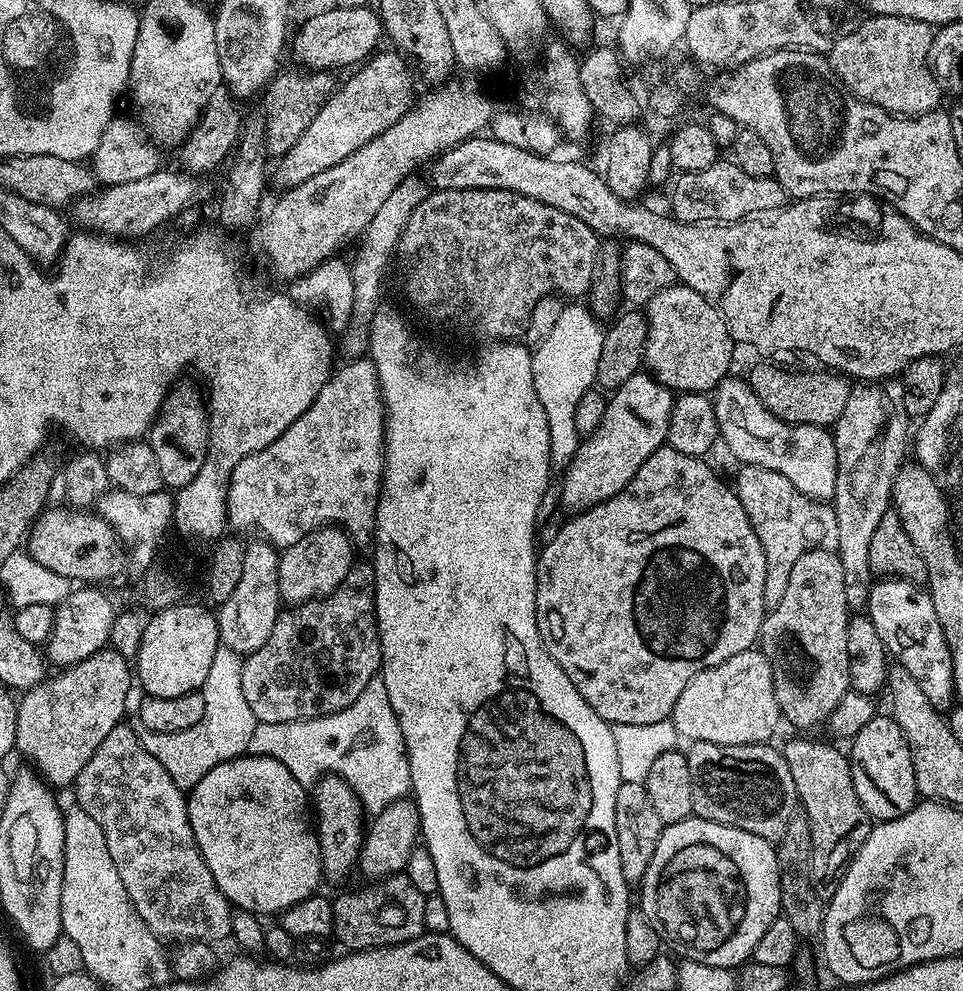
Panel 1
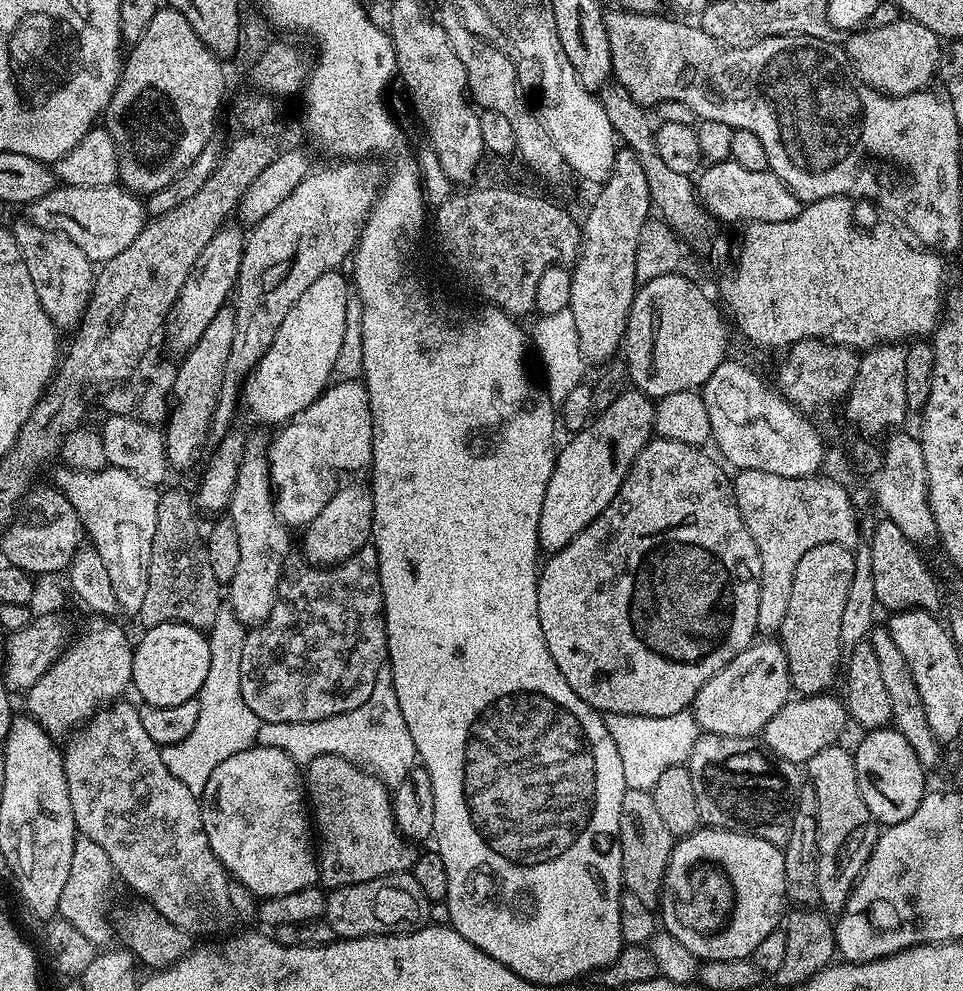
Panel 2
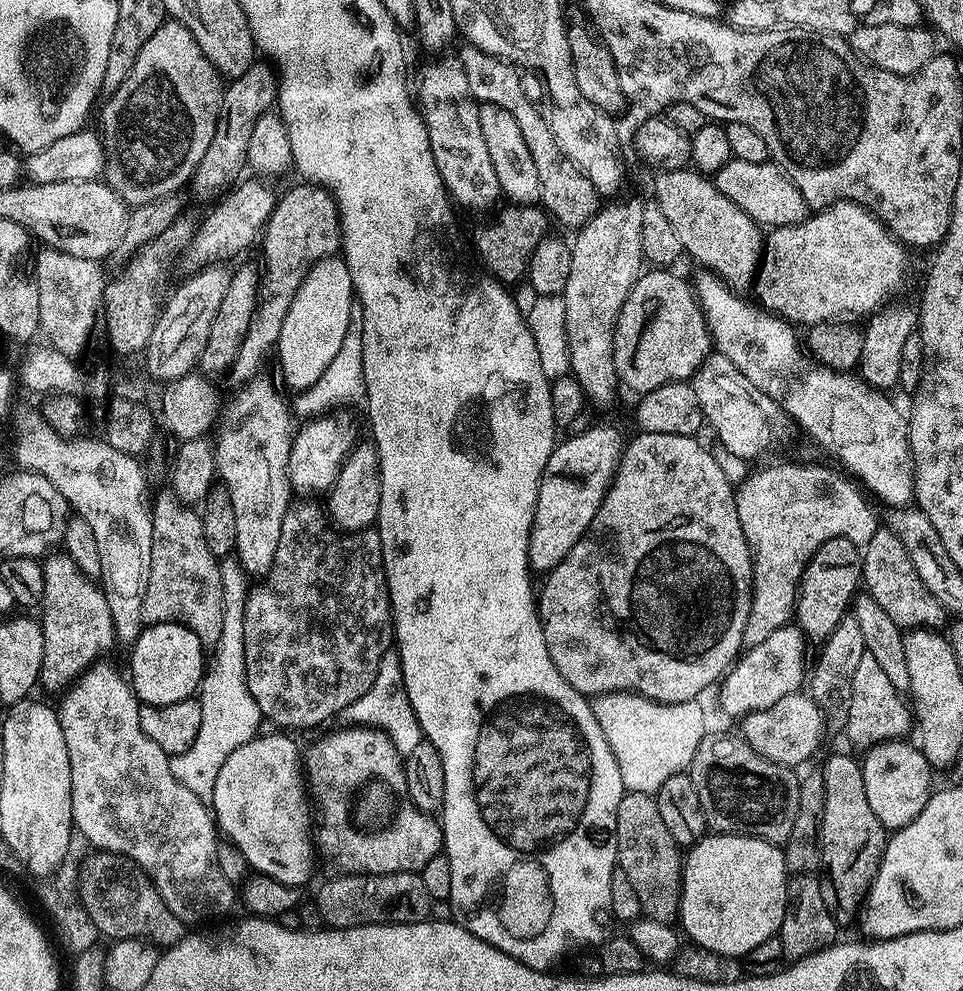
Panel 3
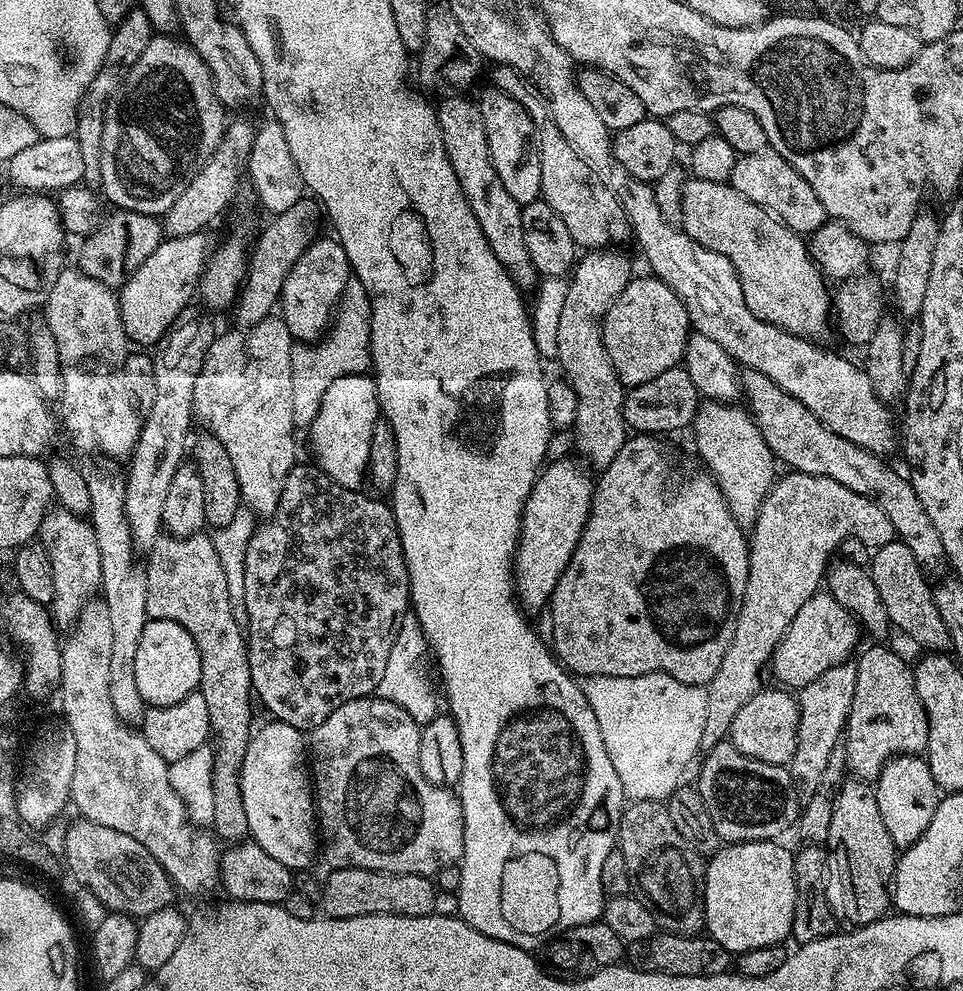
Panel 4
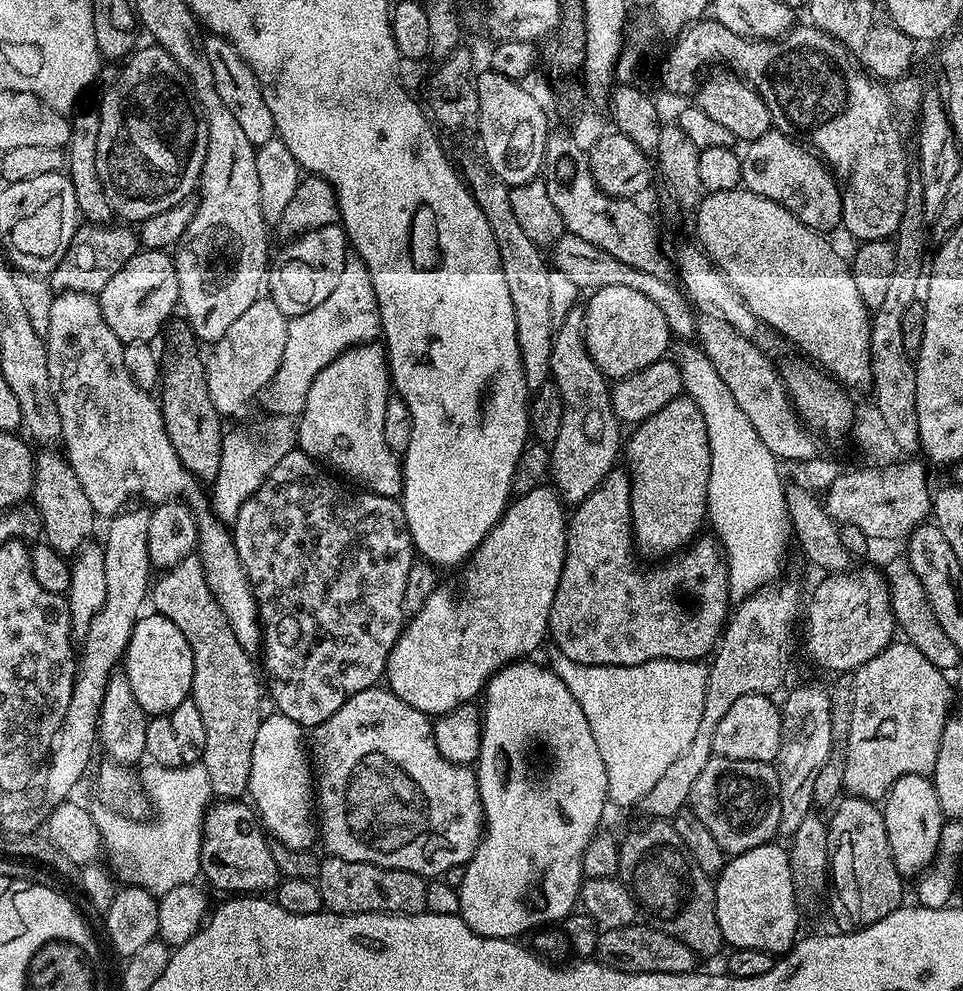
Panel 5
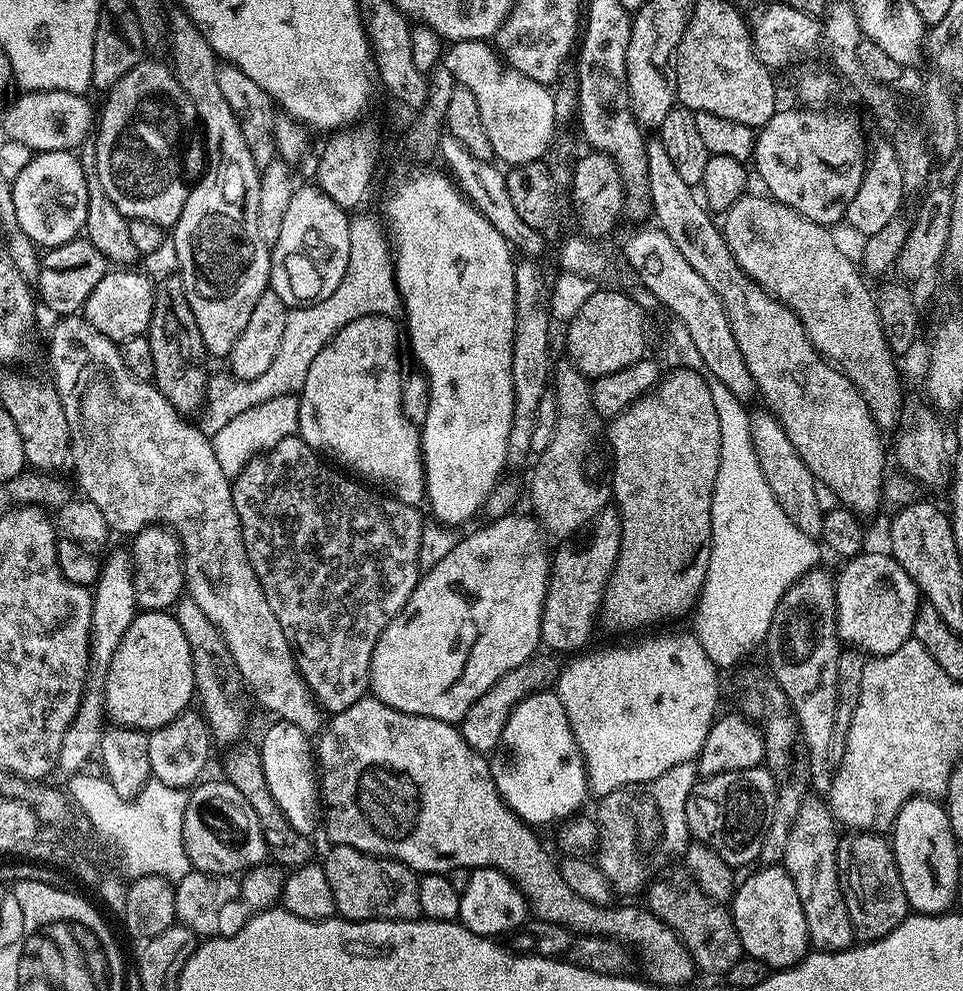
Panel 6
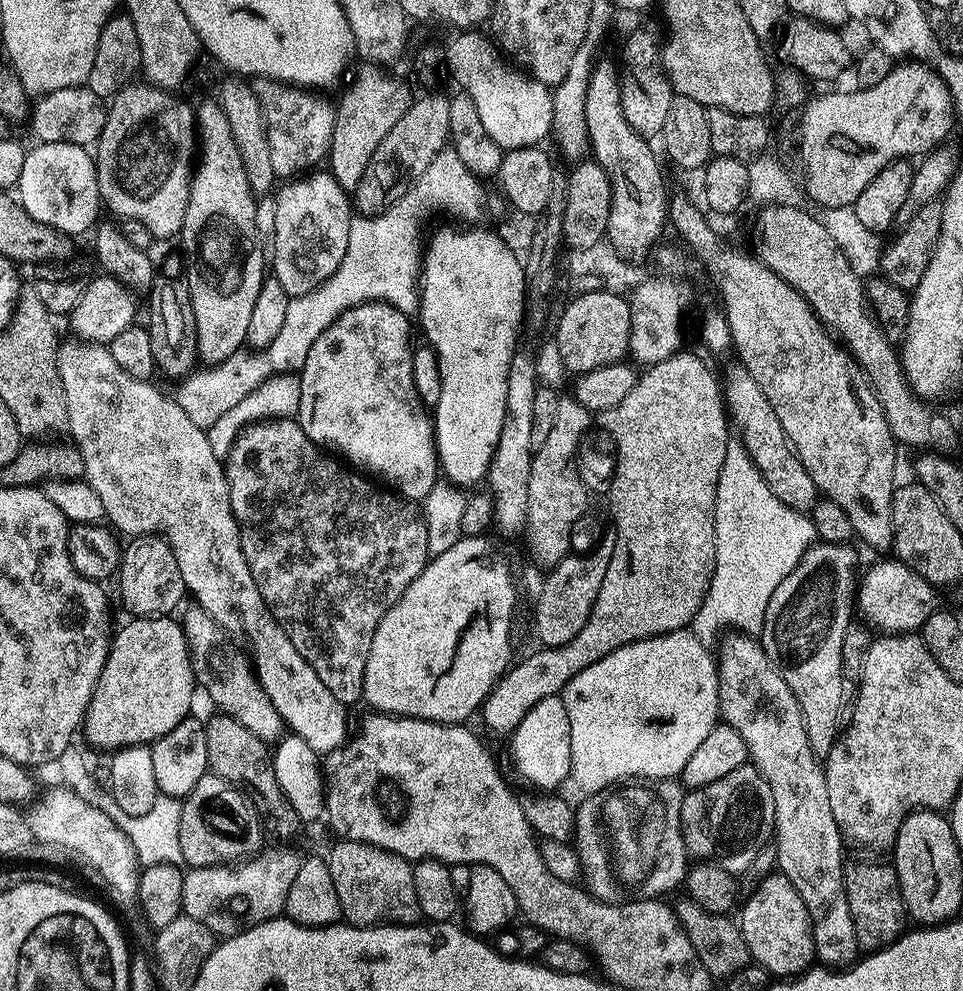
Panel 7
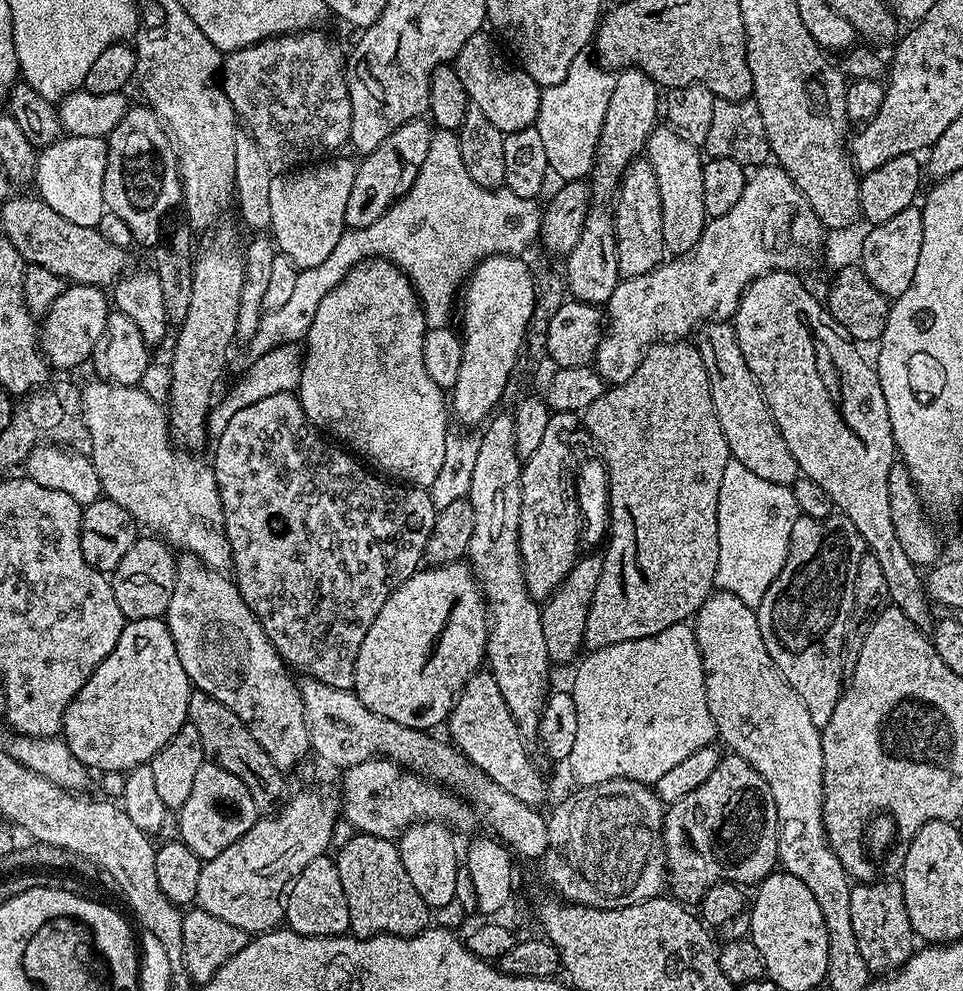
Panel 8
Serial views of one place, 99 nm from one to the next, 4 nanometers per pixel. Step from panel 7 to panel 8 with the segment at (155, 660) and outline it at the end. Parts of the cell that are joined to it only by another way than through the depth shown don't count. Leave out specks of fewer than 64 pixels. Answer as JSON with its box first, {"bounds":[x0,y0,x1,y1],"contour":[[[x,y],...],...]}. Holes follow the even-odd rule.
{"bounds":[62,618,190,773],"contour":[[[142,618],[127,621],[110,654],[90,674],[79,694],[66,706],[62,739],[82,762],[85,768],[97,773],[132,771],[139,764],[149,763],[188,719],[188,693],[190,681],[182,662],[178,662],[178,650],[174,638],[170,638],[167,623],[160,618]]]}

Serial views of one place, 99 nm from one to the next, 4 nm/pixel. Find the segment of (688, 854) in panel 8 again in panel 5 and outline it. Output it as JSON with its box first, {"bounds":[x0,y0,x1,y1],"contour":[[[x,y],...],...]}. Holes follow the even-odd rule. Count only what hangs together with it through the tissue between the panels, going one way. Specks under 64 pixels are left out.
{"bounds":[690,755,780,857],"contour":[[[713,755],[706,762],[706,770],[698,774],[698,782],[694,782],[690,810],[702,818],[714,842],[729,857],[769,843],[780,830],[780,783],[776,769],[771,763]]]}

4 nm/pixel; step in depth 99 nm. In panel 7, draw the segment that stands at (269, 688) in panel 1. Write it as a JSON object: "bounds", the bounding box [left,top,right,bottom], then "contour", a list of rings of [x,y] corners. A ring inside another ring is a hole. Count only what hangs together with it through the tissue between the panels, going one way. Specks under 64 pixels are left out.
{"bounds":[224,418,430,706],"contour":[[[267,418],[240,429],[226,457],[224,476],[229,482],[230,506],[236,521],[245,529],[264,532],[261,536],[248,530],[240,533],[242,554],[246,554],[250,574],[254,574],[258,594],[262,594],[274,618],[286,630],[290,642],[294,642],[294,650],[314,666],[322,686],[338,702],[353,706],[361,703],[364,694],[366,658],[378,622],[402,598],[406,586],[422,574],[430,557],[423,511],[395,491],[375,488],[367,475],[335,458],[308,439],[295,419]],[[280,528],[284,532],[288,528],[308,532],[308,544],[292,544],[296,536],[284,536],[284,544],[276,544]]]}

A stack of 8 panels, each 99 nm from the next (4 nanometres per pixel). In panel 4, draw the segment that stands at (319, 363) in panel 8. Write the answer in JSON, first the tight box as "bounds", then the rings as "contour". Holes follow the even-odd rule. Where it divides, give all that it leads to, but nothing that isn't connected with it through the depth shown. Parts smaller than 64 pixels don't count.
{"bounds":[306,375,380,489],"contour":[[[371,375],[334,378],[326,394],[322,394],[314,422],[306,430],[315,467],[321,468],[331,480],[338,482],[338,486],[359,489],[360,483],[364,484],[368,475],[371,435],[374,434],[374,426],[379,419],[380,403],[376,382]]]}

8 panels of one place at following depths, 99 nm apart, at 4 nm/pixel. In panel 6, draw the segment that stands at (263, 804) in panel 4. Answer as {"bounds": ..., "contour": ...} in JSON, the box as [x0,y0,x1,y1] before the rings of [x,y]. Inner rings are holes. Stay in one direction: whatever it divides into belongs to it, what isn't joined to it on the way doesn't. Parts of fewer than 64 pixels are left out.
{"bounds":[258,719,322,837],"contour":[[[277,719],[264,732],[258,741],[262,770],[266,778],[266,786],[270,794],[274,794],[274,802],[278,802],[278,810],[290,822],[295,832],[311,837],[312,831],[318,828],[322,816],[322,800],[318,795],[318,764],[314,759],[314,744],[309,733],[290,722]]]}

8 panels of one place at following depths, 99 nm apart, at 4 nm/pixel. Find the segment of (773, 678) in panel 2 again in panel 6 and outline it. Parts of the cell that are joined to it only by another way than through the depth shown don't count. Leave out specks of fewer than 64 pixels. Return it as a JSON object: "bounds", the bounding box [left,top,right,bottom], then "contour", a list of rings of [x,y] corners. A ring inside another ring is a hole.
{"bounds":[834,550,922,657],"contour":[[[865,550],[845,564],[848,565],[841,570],[840,576],[838,572],[834,580],[837,637],[845,645],[853,644],[856,647],[853,649],[873,657],[898,650],[898,646],[912,636],[912,624],[922,603],[919,586],[887,551]]]}

